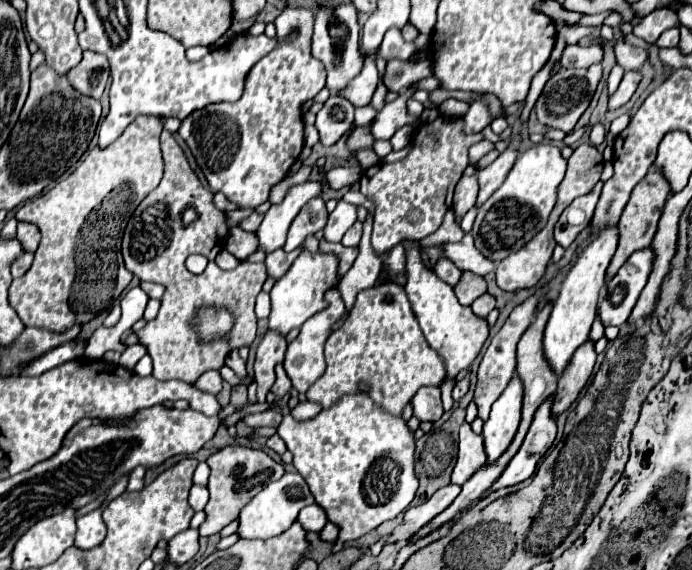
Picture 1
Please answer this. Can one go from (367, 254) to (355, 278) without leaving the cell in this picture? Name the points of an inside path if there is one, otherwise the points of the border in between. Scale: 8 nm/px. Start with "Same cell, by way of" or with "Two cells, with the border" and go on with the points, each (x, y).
Same cell, by way of (360, 266)

